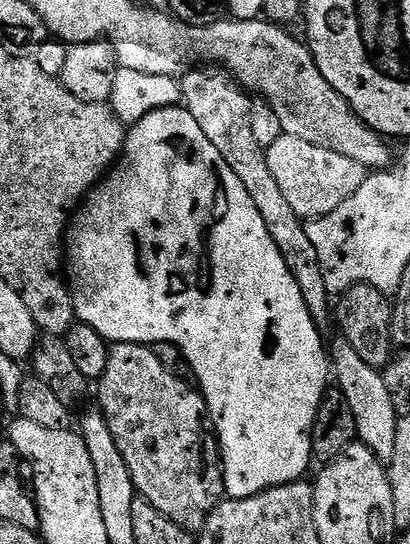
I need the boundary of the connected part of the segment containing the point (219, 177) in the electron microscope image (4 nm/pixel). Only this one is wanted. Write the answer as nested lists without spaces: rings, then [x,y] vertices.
[[[172,105],[159,111],[151,111],[151,115],[143,115],[143,119],[139,119],[139,123],[128,130],[121,156],[108,170],[107,176],[90,189],[89,196],[78,208],[75,219],[69,222],[67,277],[78,322],[95,327],[95,331],[99,331],[99,335],[103,335],[106,341],[150,347],[158,341],[166,341],[180,347],[182,355],[193,369],[193,377],[204,396],[208,416],[215,426],[221,467],[225,471],[225,491],[230,498],[247,499],[271,487],[299,481],[306,476],[309,464],[314,464],[315,461],[313,424],[330,384],[328,381],[331,381],[331,357],[327,349],[325,353],[322,330],[317,328],[303,299],[303,291],[299,291],[299,283],[295,283],[295,275],[291,275],[271,231],[267,231],[267,223],[263,223],[259,207],[255,207],[251,195],[247,195],[247,187],[243,187],[239,175],[231,171],[227,159],[223,159],[223,155],[215,151],[215,143],[207,139],[195,115],[188,113],[181,105]]]

